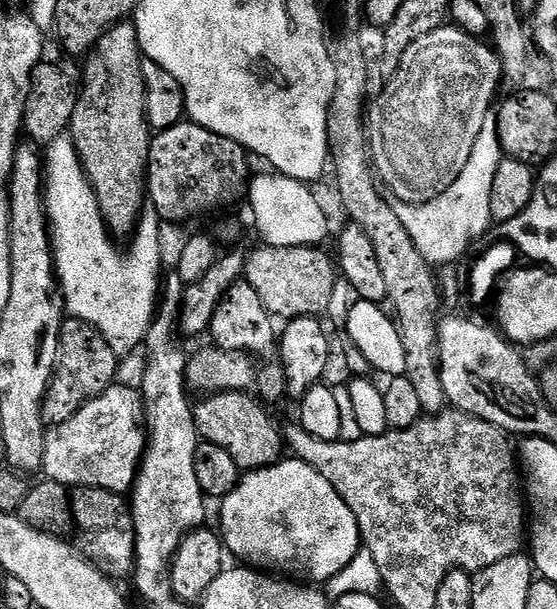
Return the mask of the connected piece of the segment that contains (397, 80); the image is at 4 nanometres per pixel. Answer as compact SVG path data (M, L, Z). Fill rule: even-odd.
M457 26L433 29L433 33L417 37L417 41L405 49L399 64L384 82L388 83L383 92L370 100L365 111L365 130L371 162L378 178L385 187L387 182L386 190L391 190L396 200L416 204L429 202L449 189L468 164L477 135L492 114L495 94L501 88L503 78L503 65L498 54L488 44L487 47L476 36Z

